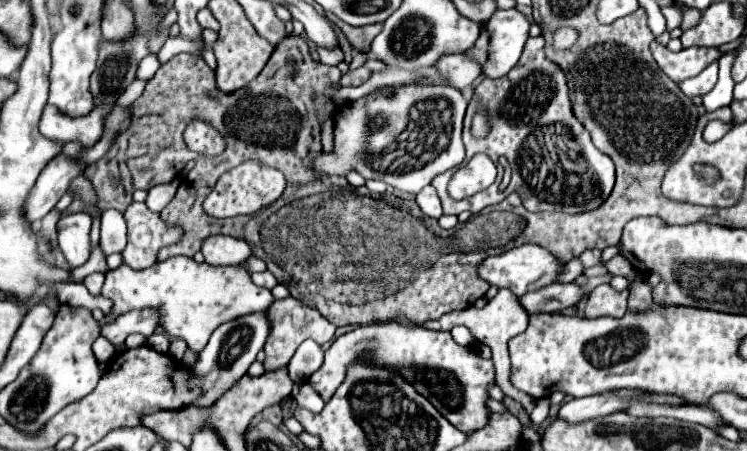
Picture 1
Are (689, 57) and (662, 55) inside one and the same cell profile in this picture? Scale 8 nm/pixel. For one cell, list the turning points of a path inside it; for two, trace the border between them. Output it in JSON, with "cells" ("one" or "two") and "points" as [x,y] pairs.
{"cells":"one","points":[[675,59]]}

